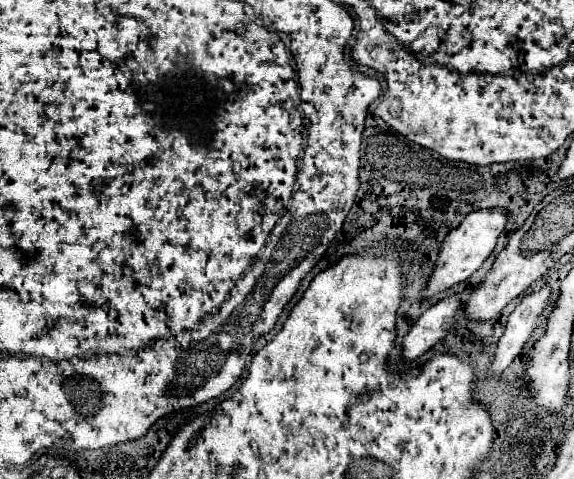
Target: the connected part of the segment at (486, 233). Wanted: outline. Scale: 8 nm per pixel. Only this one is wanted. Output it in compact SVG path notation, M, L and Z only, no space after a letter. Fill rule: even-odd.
M493 207L493 209L477 209L477 211L471 211L457 229L453 229L445 241L443 241L443 247L441 247L441 253L439 253L439 259L435 263L435 271L429 279L429 287L425 291L427 297L433 297L437 295L439 291L445 291L465 279L469 279L479 267L481 263L493 253L495 249L495 243L497 243L497 237L501 235L501 231L505 229L507 225L507 217L509 217L509 211L507 209L501 209L501 207Z

